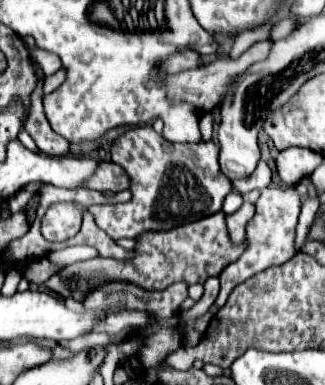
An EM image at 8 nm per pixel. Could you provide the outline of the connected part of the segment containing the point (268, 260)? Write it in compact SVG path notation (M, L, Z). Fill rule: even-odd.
M267 187L261 191L257 203L255 203L255 215L253 219L247 223L247 249L245 253L241 253L241 257L233 263L229 263L221 275L221 289L219 289L219 297L215 301L215 305L195 321L195 331L205 333L209 321L213 319L213 315L225 305L229 293L233 291L235 285L247 281L249 277L253 277L255 273L273 267L273 265L283 265L285 261L289 261L297 251L295 251L295 229L297 229L297 219L301 213L301 199L299 199L299 191L297 187Z

